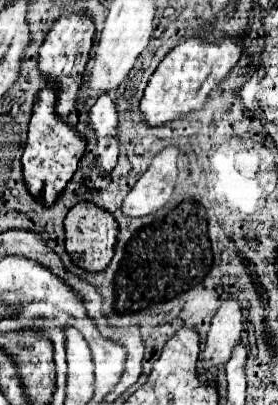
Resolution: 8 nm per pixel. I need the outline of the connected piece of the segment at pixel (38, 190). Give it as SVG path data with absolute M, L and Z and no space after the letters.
M45 85L33 107L29 137L21 157L25 187L33 195L33 199L43 203L45 207L51 207L65 189L67 179L71 179L73 173L77 171L77 163L83 151L85 151L85 139L79 137L79 133L73 127L69 127L55 115L55 87Z

